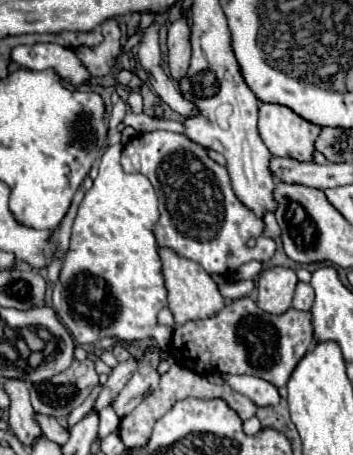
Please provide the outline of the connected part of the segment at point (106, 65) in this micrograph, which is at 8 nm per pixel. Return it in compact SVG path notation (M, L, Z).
M108 19L102 23L102 35L104 35L104 41L100 45L76 49L78 59L86 65L92 77L108 75L114 69L114 61L120 51L120 27L116 19Z

